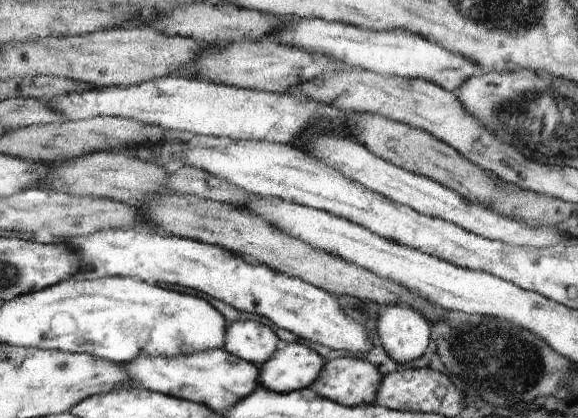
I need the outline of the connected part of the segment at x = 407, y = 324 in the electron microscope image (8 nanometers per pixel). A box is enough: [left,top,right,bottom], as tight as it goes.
[377,305,432,364]

